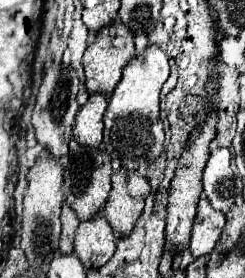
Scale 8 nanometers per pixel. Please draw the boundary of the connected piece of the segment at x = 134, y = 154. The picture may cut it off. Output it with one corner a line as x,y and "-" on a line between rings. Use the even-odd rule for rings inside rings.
147,48
143,56
133,58
109,98
105,112
105,138
103,150
117,158
123,170
143,170
147,164
157,160
163,152
163,122
159,120
159,92
169,78
167,54
161,48

